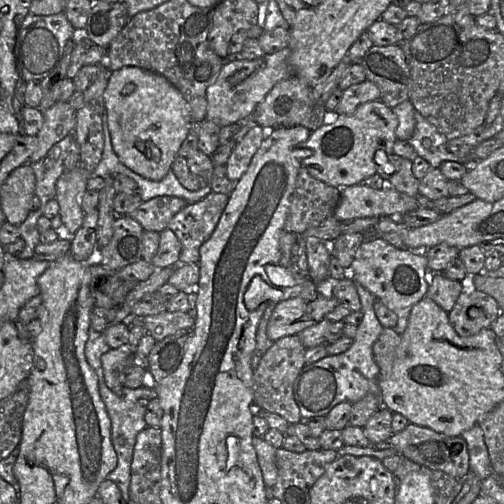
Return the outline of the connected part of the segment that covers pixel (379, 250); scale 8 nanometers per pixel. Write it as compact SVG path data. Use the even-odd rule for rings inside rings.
M381 238L366 239L346 270L354 283L361 284L397 315L394 330L402 335L407 328L413 306L426 296L429 288L431 272L427 268L426 256L408 249L399 249Z

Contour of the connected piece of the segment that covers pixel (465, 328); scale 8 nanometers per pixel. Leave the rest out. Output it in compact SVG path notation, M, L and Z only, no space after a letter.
M476 289L472 293L462 291L448 314L456 332L463 337L469 337L482 329L491 328L500 312L495 298Z

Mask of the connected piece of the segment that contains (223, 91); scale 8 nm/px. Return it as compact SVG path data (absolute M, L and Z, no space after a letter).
M286 47L255 60L225 60L216 82L207 89L206 120L223 127L250 118L256 106L278 82L294 76L289 64L290 54L290 48Z

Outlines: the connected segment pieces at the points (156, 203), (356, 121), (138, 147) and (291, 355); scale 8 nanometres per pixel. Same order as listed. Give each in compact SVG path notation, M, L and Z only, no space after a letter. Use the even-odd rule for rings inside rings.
M156 196L142 202L129 215L138 221L145 231L160 233L167 228L168 223L187 205L187 202L175 196Z
M381 100L370 101L359 105L352 114L339 115L338 119L327 125L322 125L312 132L307 141L299 143L299 148L313 151L310 157L302 160L310 175L331 186L343 189L362 182L378 172L375 154L383 150L386 155L394 154L394 144L398 119L393 109Z
M126 66L112 71L104 99L112 146L121 163L147 179L162 180L191 128L190 106L182 93L158 73Z
M298 335L282 337L274 341L253 372L254 406L283 417L289 424L302 421L300 409L294 398L294 383L305 363L306 348Z

